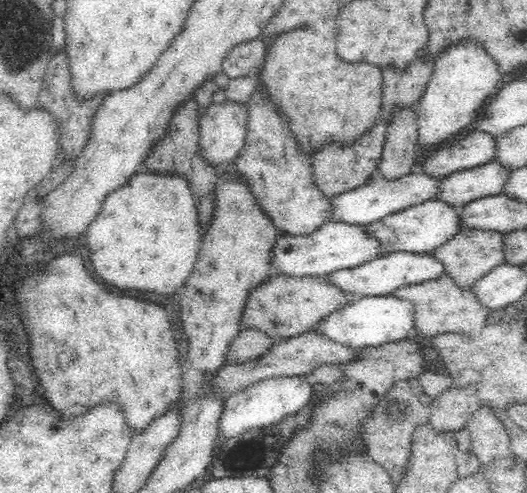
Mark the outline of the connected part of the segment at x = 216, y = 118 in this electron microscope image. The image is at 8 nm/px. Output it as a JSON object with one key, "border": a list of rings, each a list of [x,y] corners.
{"border":[[[224,101],[212,103],[199,120],[198,149],[199,156],[206,164],[214,168],[223,168],[238,158],[244,149],[247,135],[247,107],[240,103],[228,103]]]}

